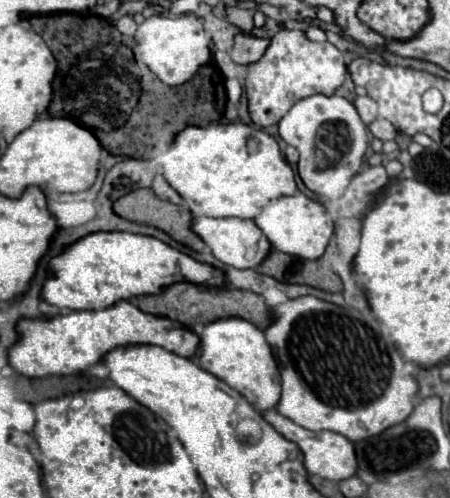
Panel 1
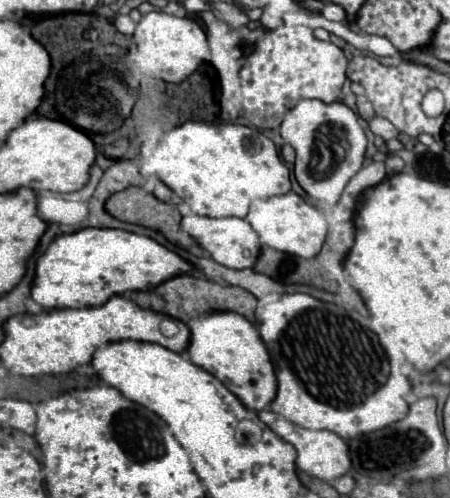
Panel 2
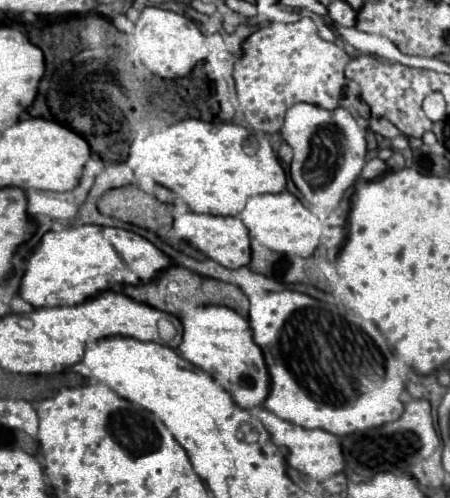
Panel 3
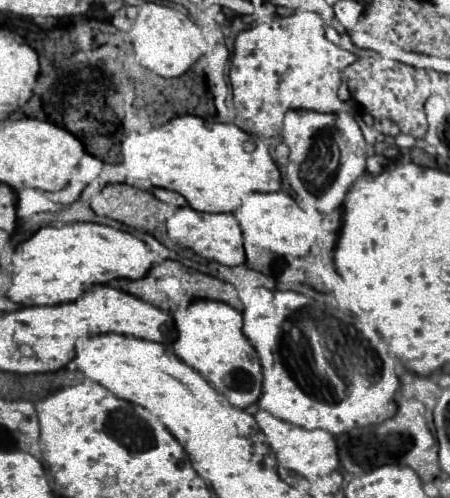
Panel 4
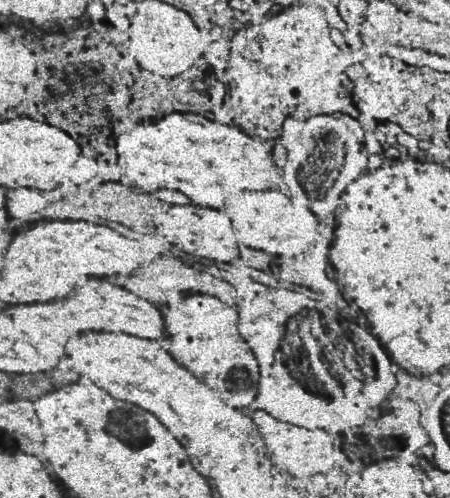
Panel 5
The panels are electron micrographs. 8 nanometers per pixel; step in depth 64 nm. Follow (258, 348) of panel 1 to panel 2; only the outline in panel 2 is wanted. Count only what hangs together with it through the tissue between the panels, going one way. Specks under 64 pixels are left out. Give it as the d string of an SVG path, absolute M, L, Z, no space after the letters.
M210 312L202 318L190 318L186 324L190 330L186 348L190 362L216 376L248 410L268 408L276 396L276 374L256 326L236 312Z

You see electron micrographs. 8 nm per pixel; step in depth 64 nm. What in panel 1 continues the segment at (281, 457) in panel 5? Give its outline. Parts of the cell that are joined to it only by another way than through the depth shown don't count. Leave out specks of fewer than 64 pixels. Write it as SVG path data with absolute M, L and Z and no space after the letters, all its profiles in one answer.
M274 408L266 410L264 414L264 420L268 424L272 424L276 428L276 432L280 432L286 440L292 440L298 444L298 448L302 450L302 456L304 456L304 466L308 470L308 474L314 474L314 476L320 476L320 478L326 478L326 480L332 480L332 482L340 482L340 480L346 480L350 476L356 474L356 454L354 454L354 446L348 438L344 438L342 434L336 434L336 432L328 432L328 430L322 430L322 432L312 432L312 430L306 430L298 424L294 424L292 420L288 420L286 416L278 414Z

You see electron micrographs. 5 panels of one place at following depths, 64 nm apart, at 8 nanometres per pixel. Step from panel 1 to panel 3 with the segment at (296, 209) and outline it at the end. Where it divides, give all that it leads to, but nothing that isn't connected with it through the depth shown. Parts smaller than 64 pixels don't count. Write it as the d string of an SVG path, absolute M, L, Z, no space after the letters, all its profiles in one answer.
M290 192L262 194L262 196L248 198L248 204L240 212L240 220L248 228L252 244L266 246L266 248L270 248L274 252L280 252L280 254L308 258L308 256L312 256L312 252L316 250L316 246L320 242L322 224Z

